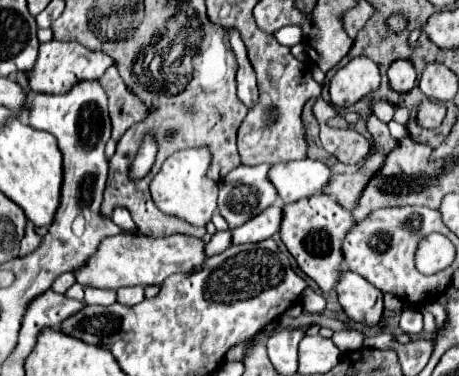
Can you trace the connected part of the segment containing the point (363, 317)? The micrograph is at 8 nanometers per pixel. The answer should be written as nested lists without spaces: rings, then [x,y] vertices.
[[[350,270],[342,272],[336,284],[336,294],[342,310],[354,322],[376,324],[380,320],[384,310],[382,292],[366,282],[360,274],[354,274]]]

